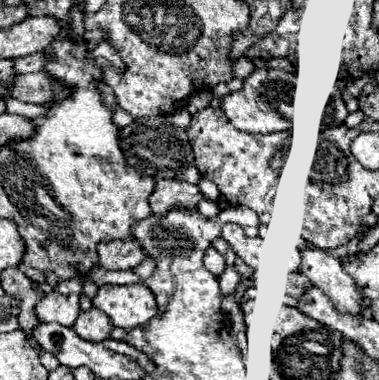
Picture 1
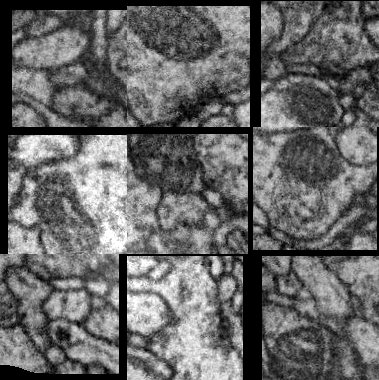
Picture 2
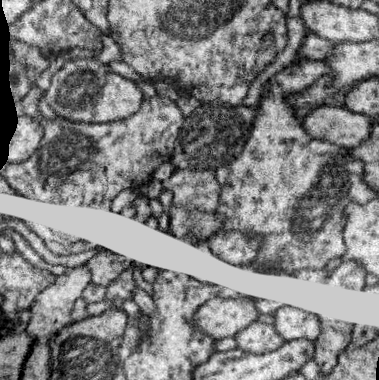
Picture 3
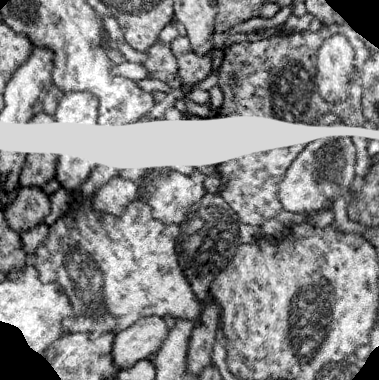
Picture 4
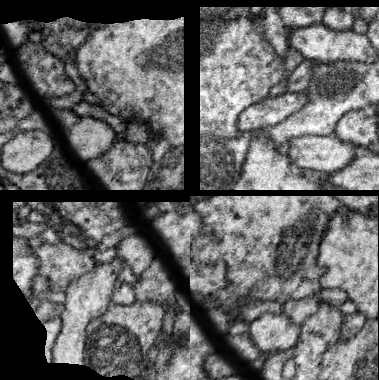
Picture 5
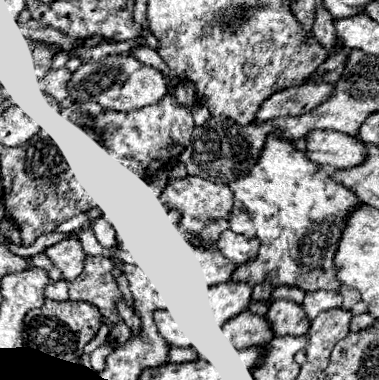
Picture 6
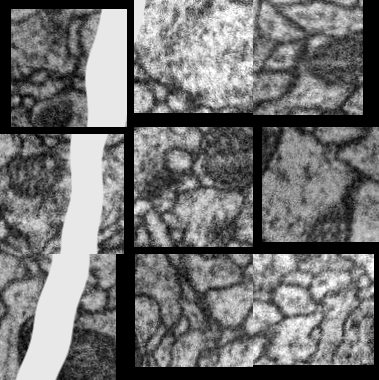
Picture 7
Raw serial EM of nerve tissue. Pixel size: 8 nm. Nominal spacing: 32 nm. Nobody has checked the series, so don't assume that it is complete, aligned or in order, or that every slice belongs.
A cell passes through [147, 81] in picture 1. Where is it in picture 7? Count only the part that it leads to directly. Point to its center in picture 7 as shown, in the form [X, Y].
[189, 35]

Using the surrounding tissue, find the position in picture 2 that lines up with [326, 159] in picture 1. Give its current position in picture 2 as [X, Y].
[311, 153]

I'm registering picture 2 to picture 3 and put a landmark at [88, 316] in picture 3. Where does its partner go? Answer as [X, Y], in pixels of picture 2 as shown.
[297, 309]

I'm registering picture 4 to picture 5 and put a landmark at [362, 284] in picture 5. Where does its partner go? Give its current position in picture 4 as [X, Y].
[8, 297]

